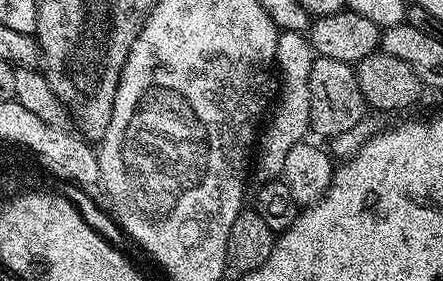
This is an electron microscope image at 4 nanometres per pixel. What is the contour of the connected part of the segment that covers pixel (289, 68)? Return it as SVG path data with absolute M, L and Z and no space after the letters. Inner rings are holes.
M299 32L280 33L277 44L276 69L281 76L281 90L277 102L277 110L269 128L262 131L257 142L255 168L258 168L261 178L271 180L282 175L285 159L289 151L299 142L306 139L311 124L311 89L309 75L312 72L316 55L311 47L310 39Z

